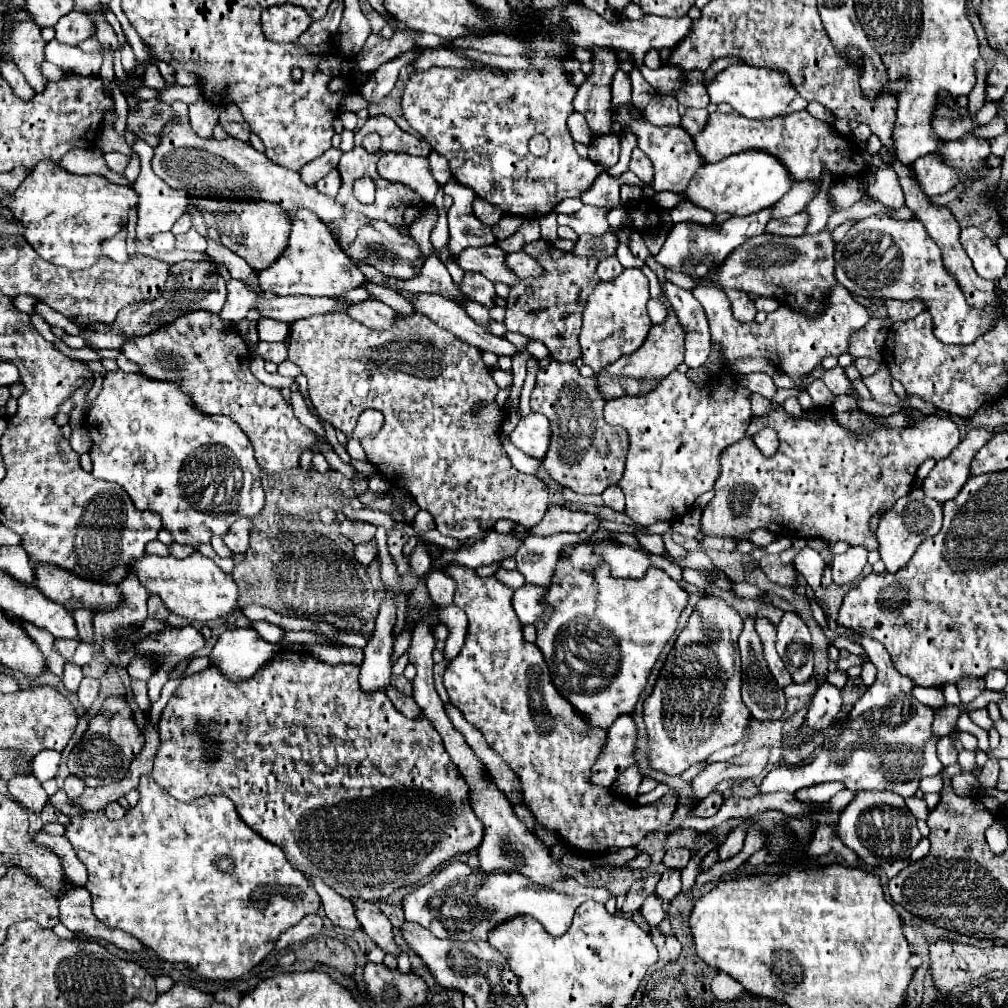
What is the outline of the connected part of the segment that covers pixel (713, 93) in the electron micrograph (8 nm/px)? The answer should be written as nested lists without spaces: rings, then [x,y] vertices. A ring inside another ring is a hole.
[[[748,64],[728,66],[726,70],[718,72],[706,84],[706,90],[712,104],[726,102],[746,118],[786,116],[786,114],[804,110],[808,106],[808,102],[802,96],[798,96],[798,92],[790,86],[790,82],[786,82],[786,74],[778,74],[776,70],[766,70],[766,68],[754,68]]]

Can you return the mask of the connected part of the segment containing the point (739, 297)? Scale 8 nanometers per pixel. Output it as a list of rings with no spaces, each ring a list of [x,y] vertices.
[[[724,290],[732,302],[732,310],[734,310],[734,316],[742,322],[752,322],[754,320],[754,314],[756,314],[756,308],[754,308],[754,302],[744,294],[744,292],[736,292],[736,290]]]

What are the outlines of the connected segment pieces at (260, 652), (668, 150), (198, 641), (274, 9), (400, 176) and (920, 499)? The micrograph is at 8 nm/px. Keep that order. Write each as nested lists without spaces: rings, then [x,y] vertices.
[[[234,628],[218,638],[208,658],[230,682],[238,684],[254,678],[282,650],[282,646],[266,642],[254,628]]]
[[[626,104],[626,106],[618,106],[612,114],[612,120],[616,120],[622,130],[630,128],[636,138],[638,138],[638,148],[652,160],[654,166],[654,190],[662,192],[662,190],[670,190],[670,192],[684,192],[690,178],[696,174],[696,168],[702,166],[702,158],[696,154],[694,148],[694,140],[692,136],[684,130],[684,128],[674,128],[674,126],[654,126],[650,124],[646,118],[632,118],[630,110],[634,106]]]
[[[194,626],[164,628],[162,632],[152,632],[152,634],[148,634],[142,640],[140,652],[152,652],[152,654],[160,656],[160,668],[148,680],[150,702],[158,700],[160,690],[166,684],[166,680],[168,680],[168,672],[178,662],[182,662],[184,658],[188,658],[192,652],[200,650],[204,644],[206,644],[204,636]]]
[[[294,4],[270,6],[262,12],[262,30],[272,42],[296,42],[310,24],[310,16]]]
[[[384,153],[378,162],[378,174],[386,180],[410,186],[414,192],[418,192],[424,198],[426,204],[432,204],[438,192],[438,182],[434,182],[434,176],[430,174],[428,158],[422,156]]]
[[[914,488],[910,494],[902,496],[890,510],[882,514],[880,526],[876,532],[878,546],[880,546],[878,552],[886,564],[886,570],[896,572],[904,568],[908,560],[912,558],[912,554],[916,552],[916,548],[920,546],[920,542],[926,536],[938,534],[940,526],[942,526],[942,504],[940,502],[934,502],[932,498],[928,498],[920,488]]]

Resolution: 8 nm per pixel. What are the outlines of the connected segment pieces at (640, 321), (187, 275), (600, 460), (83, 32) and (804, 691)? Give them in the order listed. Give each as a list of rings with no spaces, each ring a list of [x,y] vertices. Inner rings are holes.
[[[624,270],[614,282],[600,282],[590,294],[584,310],[584,322],[580,332],[582,360],[594,372],[602,370],[606,364],[616,362],[620,356],[636,352],[650,330],[650,320],[646,314],[648,302],[648,278],[642,270]]]
[[[178,262],[170,268],[170,278],[164,286],[164,292],[158,296],[158,300],[138,302],[132,306],[126,306],[118,312],[118,318],[112,328],[98,328],[88,326],[82,330],[82,336],[86,338],[86,344],[94,344],[96,348],[116,348],[122,346],[124,338],[128,336],[146,336],[154,332],[158,326],[178,318],[180,314],[194,312],[198,308],[214,310],[218,312],[226,302],[226,280],[214,270],[212,264],[206,262]]]
[[[552,360],[548,366],[540,368],[536,376],[536,386],[530,398],[532,412],[540,412],[550,418],[554,438],[550,450],[544,458],[548,474],[566,488],[580,494],[602,494],[604,506],[624,512],[624,494],[620,486],[612,486],[622,478],[624,460],[628,452],[628,434],[618,430],[602,418],[604,400],[600,398],[594,380],[580,376],[576,364],[564,364]]]
[[[72,10],[70,14],[66,14],[64,18],[58,20],[58,24],[54,26],[56,30],[56,40],[62,44],[80,44],[82,40],[90,38],[94,34],[94,26],[90,22],[90,16],[78,10]]]
[[[810,678],[806,684],[790,684],[784,688],[786,698],[810,698],[818,688],[818,680]]]

